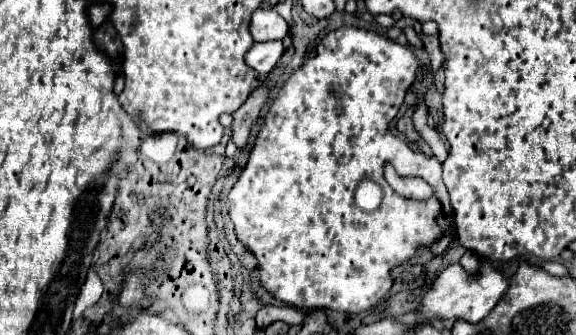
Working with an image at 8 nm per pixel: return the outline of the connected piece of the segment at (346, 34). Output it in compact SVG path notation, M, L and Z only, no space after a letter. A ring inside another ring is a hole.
M343 26L329 32L311 56L281 88L249 162L229 192L227 206L237 238L257 258L261 284L281 302L297 308L327 308L359 314L387 296L393 285L391 270L411 260L419 248L429 248L445 230L439 226L443 204L437 196L427 202L399 196L383 178L383 162L397 166L399 176L421 176L429 184L441 180L443 164L435 156L413 150L405 140L389 132L389 122L399 112L405 92L411 88L421 62L407 48L363 28ZM361 180L373 180L383 188L383 202L375 212L363 212L355 204L355 188Z

